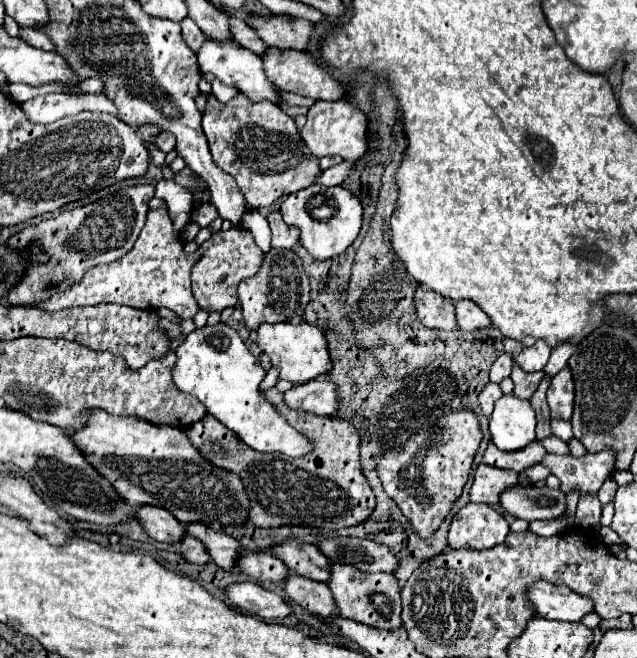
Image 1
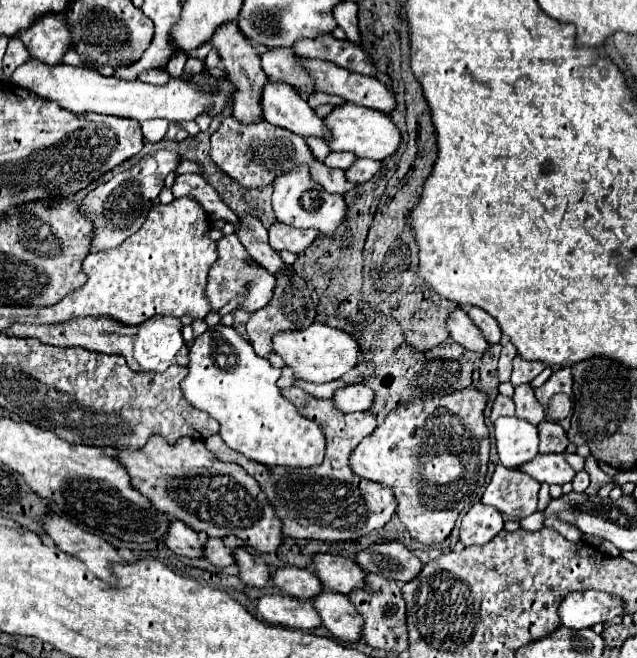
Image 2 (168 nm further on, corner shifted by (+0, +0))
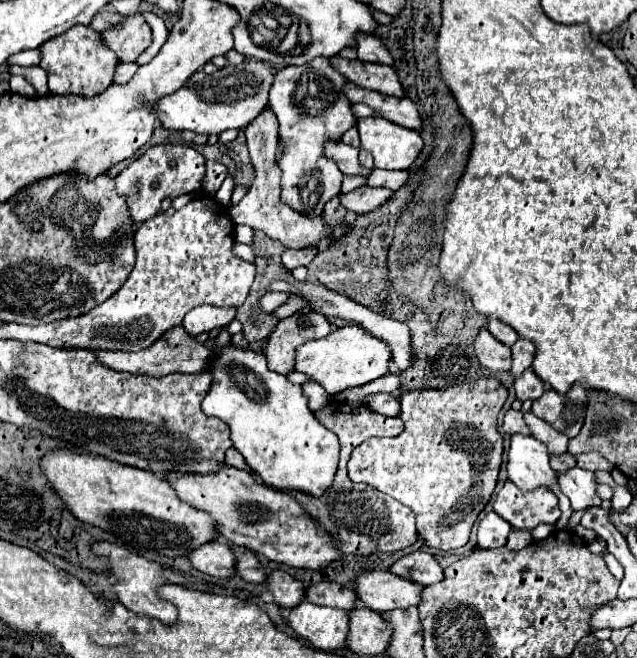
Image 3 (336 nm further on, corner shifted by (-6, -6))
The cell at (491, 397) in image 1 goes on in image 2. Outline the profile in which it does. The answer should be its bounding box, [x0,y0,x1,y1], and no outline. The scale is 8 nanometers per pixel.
[490,394,514,422]

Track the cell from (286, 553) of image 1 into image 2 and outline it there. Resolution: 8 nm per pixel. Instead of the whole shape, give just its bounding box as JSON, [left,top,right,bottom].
[312,554,364,594]

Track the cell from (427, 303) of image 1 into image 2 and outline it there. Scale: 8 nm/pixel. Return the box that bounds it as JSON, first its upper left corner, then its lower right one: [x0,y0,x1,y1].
[446,306,488,352]

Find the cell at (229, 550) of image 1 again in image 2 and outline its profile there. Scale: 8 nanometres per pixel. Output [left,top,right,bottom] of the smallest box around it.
[232,548,270,586]

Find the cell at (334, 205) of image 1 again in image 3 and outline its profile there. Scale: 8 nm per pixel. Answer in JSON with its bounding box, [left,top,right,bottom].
[270,58,358,216]

